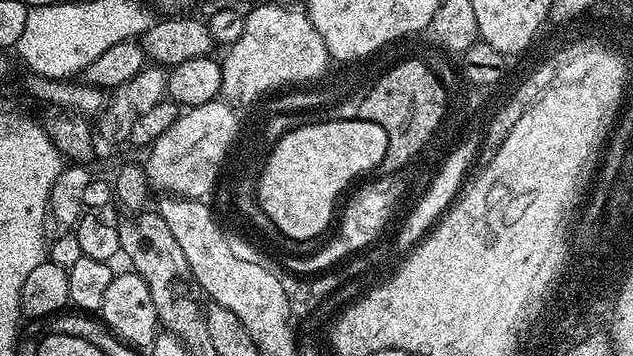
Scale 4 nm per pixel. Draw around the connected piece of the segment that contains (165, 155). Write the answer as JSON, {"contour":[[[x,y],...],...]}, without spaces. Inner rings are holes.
{"contour":[[[214,100],[202,106],[188,107],[162,132],[149,150],[149,159],[143,162],[149,185],[154,191],[165,190],[166,195],[178,198],[204,199],[214,193],[221,168],[233,150],[233,141],[239,138],[239,123],[232,105]]]}

